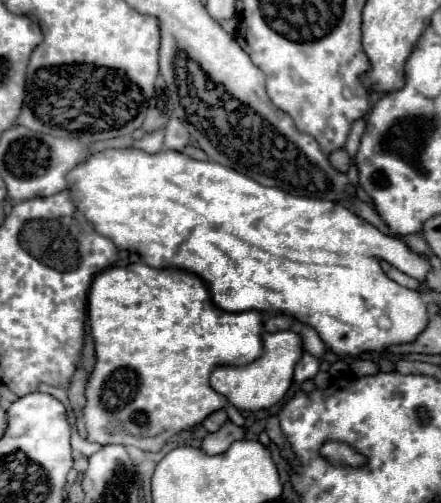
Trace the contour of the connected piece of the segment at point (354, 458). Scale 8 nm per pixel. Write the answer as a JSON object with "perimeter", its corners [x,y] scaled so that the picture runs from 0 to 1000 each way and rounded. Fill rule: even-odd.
{"perimeter":[[[735,881],[726,901],[735,909],[744,909],[744,917],[753,917],[757,924],[825,924],[825,909],[816,909],[816,901],[807,901],[807,893],[798,893],[794,885],[780,881]]]}

